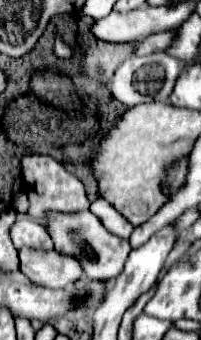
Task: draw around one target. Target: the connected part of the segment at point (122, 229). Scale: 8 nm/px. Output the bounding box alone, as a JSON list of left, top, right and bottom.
[90,199,134,239]

